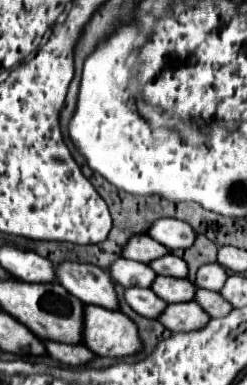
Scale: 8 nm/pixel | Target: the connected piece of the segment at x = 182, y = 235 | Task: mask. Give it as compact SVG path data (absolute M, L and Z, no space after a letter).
M169 217L155 219L147 227L147 235L159 241L161 245L165 245L169 251L187 249L193 245L193 239L195 239L195 231L191 229L189 223L181 219L169 219Z

